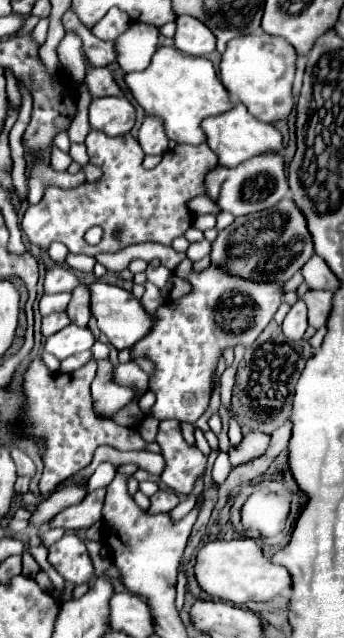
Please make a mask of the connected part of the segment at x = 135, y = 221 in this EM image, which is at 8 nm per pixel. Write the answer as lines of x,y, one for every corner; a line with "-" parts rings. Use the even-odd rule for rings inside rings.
91,131
85,139
85,145
87,145
89,161
93,165
101,167
101,171
103,171
101,179
93,181
93,183
85,181
75,189
59,189
59,187
49,185
43,193
43,199
25,211
25,217
21,221
21,229
27,235
31,245
39,247
41,251
47,251
53,241
59,241
69,249
69,253
77,253
77,251
85,253
85,255
117,253
117,251
121,251
129,245
137,245
137,243
171,245
171,241
175,237
181,237
191,227
191,213
185,207
185,203
195,195
203,195
205,173
209,173
217,165
217,155
205,143
177,145
173,151
167,151
163,155
163,161
151,171
143,169
141,147
137,145
137,139
133,139
131,133
119,135
119,137
109,137
101,131
-
91,225
99,225
103,229
103,239
97,247
89,247
83,241
83,235

